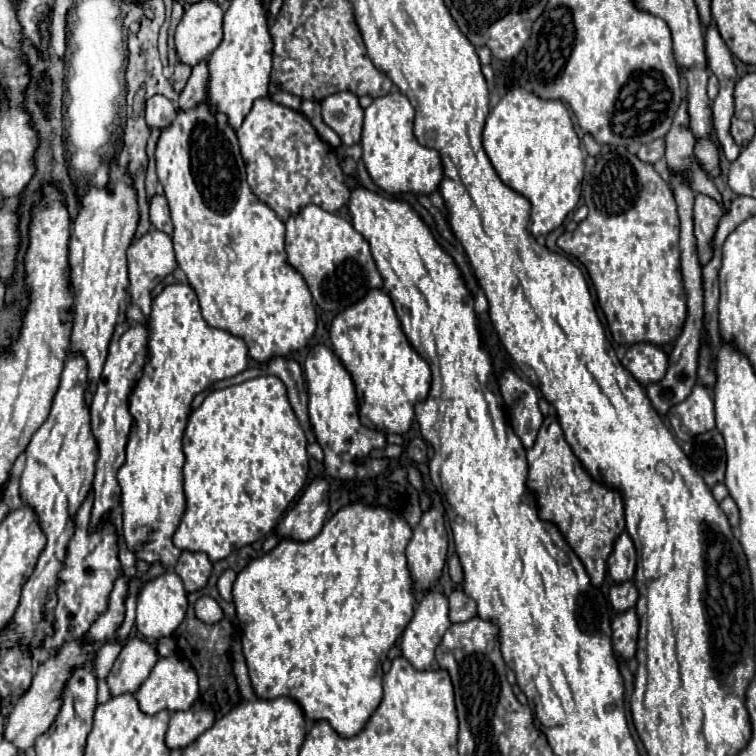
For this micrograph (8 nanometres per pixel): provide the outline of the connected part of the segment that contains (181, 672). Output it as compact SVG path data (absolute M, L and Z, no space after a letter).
M160 658L156 666L152 668L150 676L144 680L144 684L136 690L138 704L142 712L146 714L156 714L160 710L186 710L192 706L192 702L198 698L198 676L196 670L190 666L186 658Z

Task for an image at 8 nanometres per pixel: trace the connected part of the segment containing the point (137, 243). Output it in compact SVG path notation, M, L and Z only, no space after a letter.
M150 228L144 236L136 238L130 248L128 248L128 278L130 278L130 298L136 306L142 308L142 312L148 316L150 314L150 292L158 282L162 282L166 276L170 276L176 270L176 258L172 250L172 236L166 232L160 232L156 228Z

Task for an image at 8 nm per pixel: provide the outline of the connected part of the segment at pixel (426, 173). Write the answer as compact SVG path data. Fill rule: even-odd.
M400 90L376 98L366 108L362 130L362 160L372 180L390 194L400 192L430 194L438 188L442 180L442 166L438 152L420 146L412 132L412 126L414 126L414 108Z

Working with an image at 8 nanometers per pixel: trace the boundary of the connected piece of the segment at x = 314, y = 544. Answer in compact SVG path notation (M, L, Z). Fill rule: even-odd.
M356 500L352 504L342 506L322 528L322 532L306 542L294 540L294 538L280 538L280 542L266 552L264 556L252 560L236 578L234 582L234 604L240 620L240 636L242 636L242 650L248 664L248 674L252 680L252 688L256 696L260 698L278 698L278 696L292 696L304 710L306 718L310 720L328 720L330 726L340 736L354 736L358 734L368 718L374 714L382 700L382 662L388 656L388 650L394 646L396 638L404 632L406 624L410 622L414 614L414 582L408 570L406 562L406 546L412 538L412 528L406 524L404 516L400 512L394 512L390 508L384 508L380 504L364 504L362 500Z

